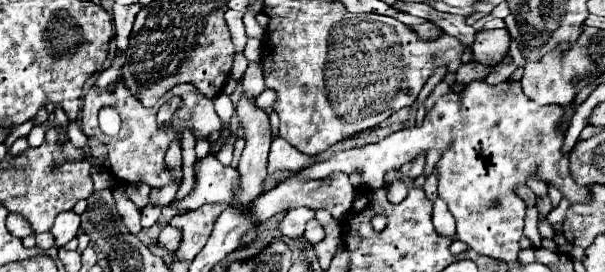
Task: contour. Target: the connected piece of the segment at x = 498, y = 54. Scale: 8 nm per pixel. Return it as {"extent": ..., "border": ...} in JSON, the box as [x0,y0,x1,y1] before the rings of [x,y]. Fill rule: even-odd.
{"extent":[472,30,510,66],"border":[[[482,30],[476,36],[472,52],[476,62],[496,66],[508,54],[508,46],[510,46],[508,30]]]}

